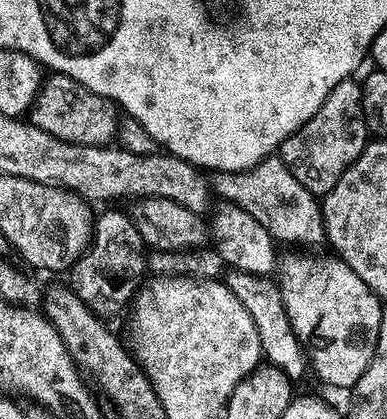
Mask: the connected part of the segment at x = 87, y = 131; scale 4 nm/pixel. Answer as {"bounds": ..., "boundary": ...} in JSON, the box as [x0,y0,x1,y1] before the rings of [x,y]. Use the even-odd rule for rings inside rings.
{"bounds":[29,73,120,147],"boundary":[[[50,73],[47,76],[33,96],[32,106],[29,108],[29,122],[41,131],[63,139],[66,144],[80,143],[94,147],[109,144],[109,139],[118,131],[118,115],[120,116],[114,100],[96,94],[92,89],[80,85],[80,81],[67,75]]]}

